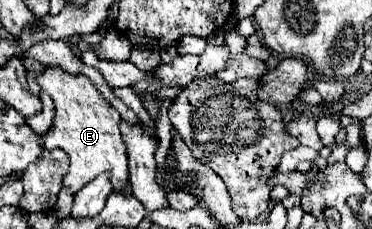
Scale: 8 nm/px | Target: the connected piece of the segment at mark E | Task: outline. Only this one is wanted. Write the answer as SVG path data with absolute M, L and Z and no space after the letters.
M47 67L45 73L41 73L37 77L37 83L41 85L43 91L47 91L55 103L55 127L53 131L49 131L45 135L45 149L53 151L53 149L63 149L67 155L69 155L69 171L67 175L63 177L63 187L71 191L71 195L79 193L79 189L83 185L87 185L89 181L93 181L97 175L101 173L109 173L109 181L111 181L111 187L113 187L113 193L123 193L127 183L129 183L129 167L127 167L127 147L121 139L121 131L119 131L119 113L117 109L101 97L99 91L95 91L95 85L91 85L91 81L83 75L71 75L63 69L57 69L57 67Z

